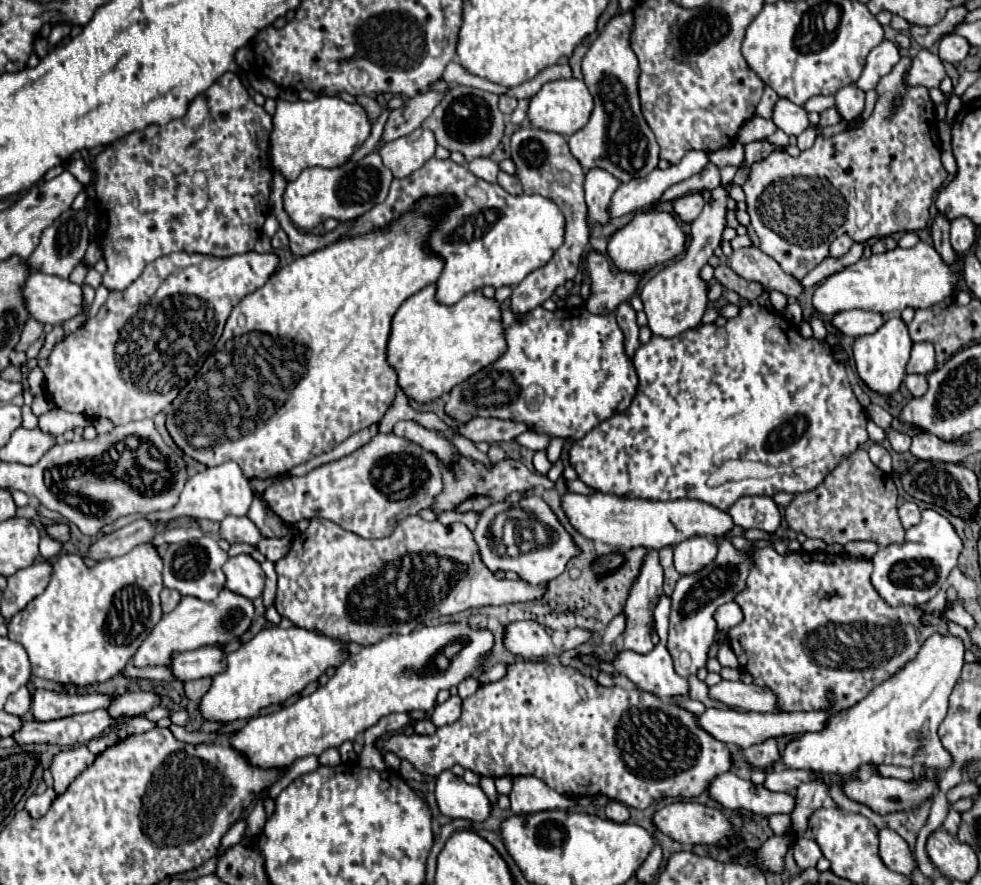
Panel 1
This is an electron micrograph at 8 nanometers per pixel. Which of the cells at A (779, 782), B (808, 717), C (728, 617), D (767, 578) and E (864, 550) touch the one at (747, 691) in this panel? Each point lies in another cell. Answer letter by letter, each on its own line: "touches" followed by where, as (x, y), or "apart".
A: apart
B: touches (751, 711)
C: apart
D: touches (770, 690)
E: apart

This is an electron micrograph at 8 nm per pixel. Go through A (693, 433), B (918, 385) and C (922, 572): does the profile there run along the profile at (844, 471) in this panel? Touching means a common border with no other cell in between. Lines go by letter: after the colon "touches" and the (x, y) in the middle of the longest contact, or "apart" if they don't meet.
A: touches (829, 472)
B: apart
C: touches (895, 542)

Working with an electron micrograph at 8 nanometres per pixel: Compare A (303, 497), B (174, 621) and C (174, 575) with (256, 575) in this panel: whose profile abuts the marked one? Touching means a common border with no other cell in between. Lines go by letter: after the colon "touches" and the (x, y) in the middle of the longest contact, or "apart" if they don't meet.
A: apart
B: touches (238, 593)
C: touches (224, 573)

